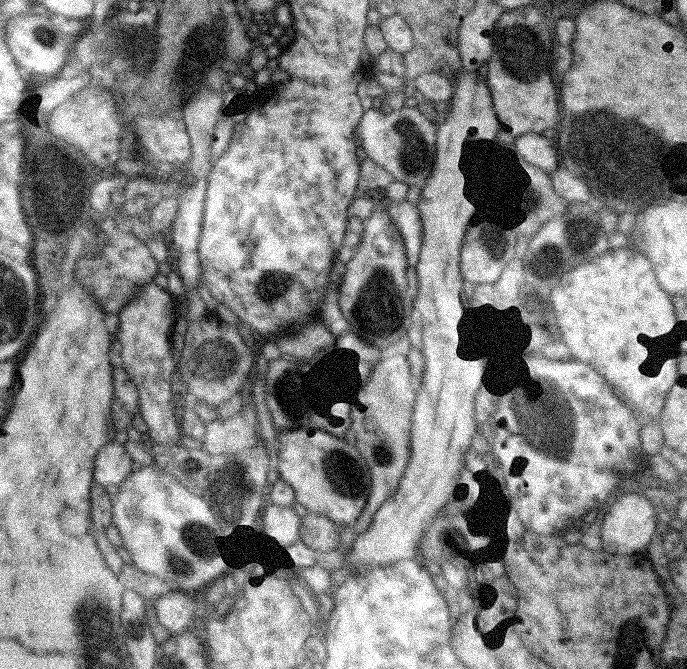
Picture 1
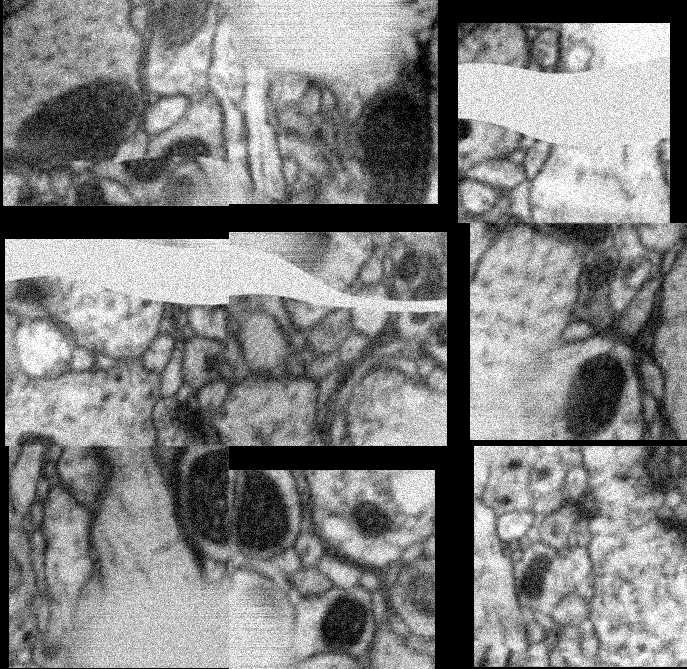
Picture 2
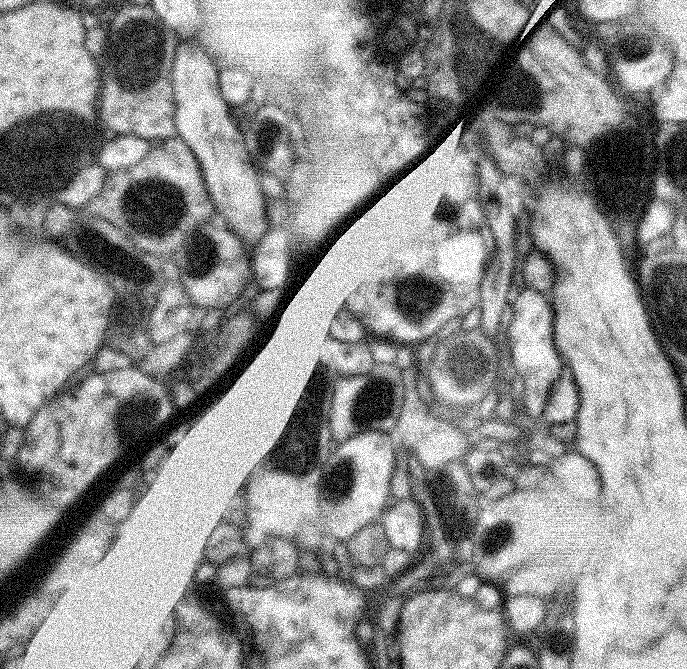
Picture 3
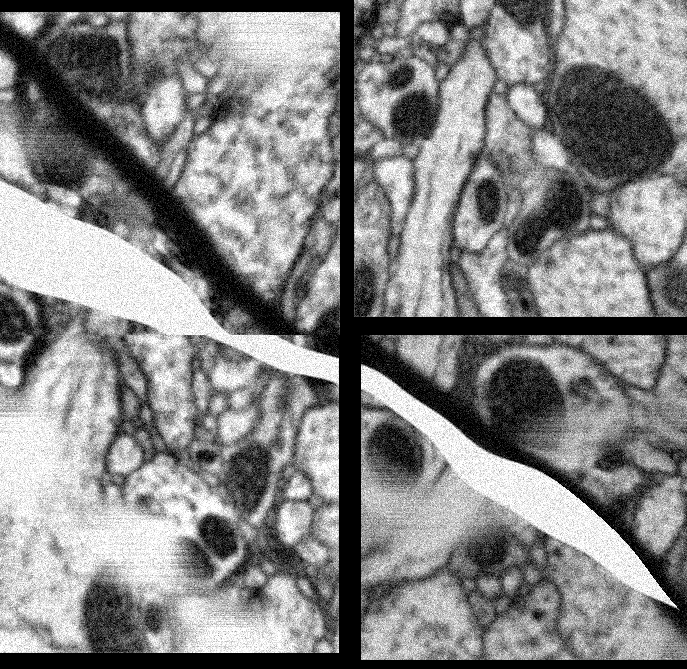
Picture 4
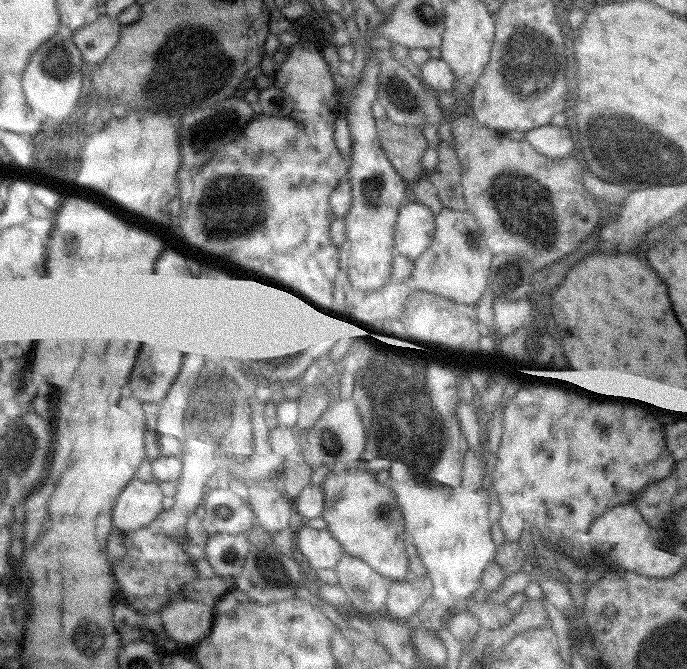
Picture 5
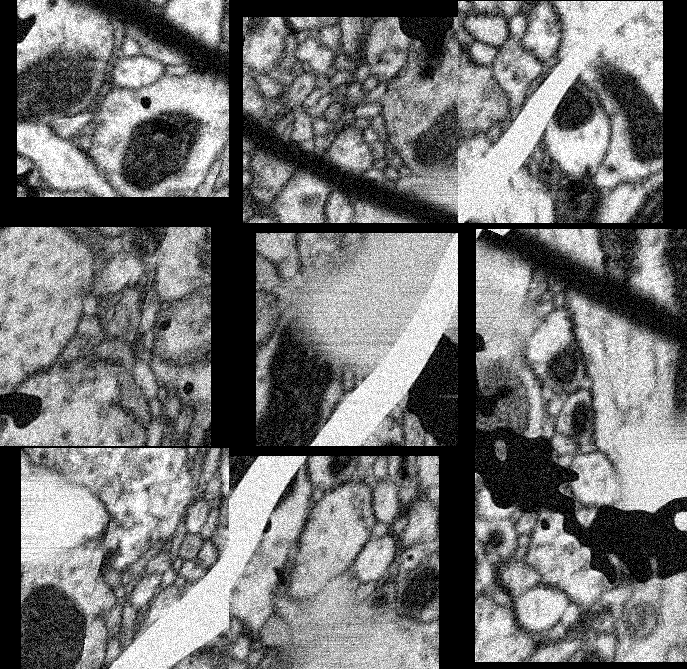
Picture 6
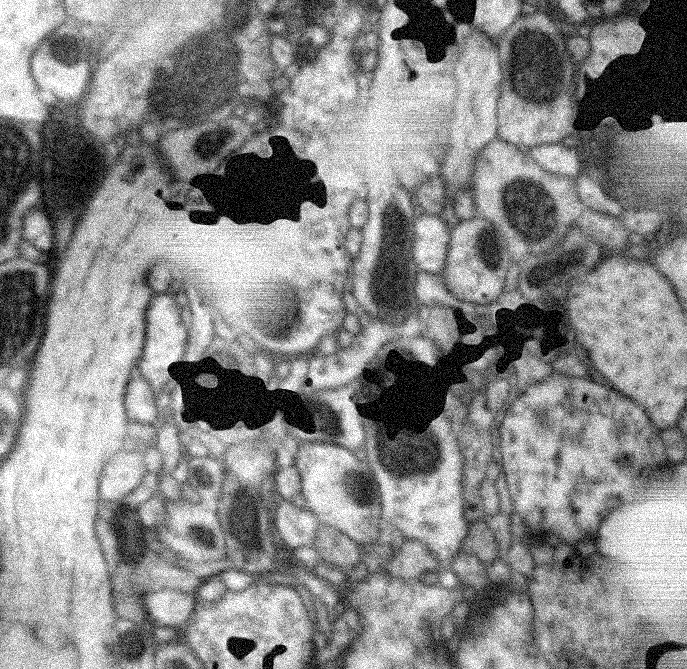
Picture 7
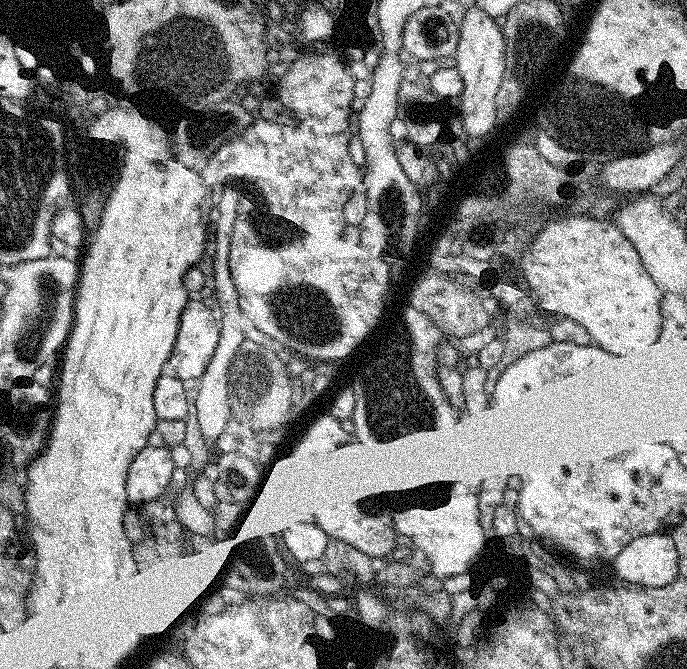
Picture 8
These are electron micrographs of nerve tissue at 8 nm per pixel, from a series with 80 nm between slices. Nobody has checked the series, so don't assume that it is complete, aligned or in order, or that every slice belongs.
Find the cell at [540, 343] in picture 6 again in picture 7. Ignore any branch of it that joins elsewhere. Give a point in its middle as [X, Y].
[167, 335]

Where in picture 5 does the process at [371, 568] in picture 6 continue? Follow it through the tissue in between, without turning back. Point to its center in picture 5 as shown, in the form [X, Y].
[320, 549]

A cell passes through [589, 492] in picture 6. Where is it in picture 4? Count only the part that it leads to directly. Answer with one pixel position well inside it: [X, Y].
[125, 455]

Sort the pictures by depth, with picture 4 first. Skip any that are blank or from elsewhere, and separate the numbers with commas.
4, 1, 2, 3, 7, 8, 5, 6

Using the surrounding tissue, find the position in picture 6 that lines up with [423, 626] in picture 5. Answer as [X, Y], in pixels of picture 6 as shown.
[278, 640]

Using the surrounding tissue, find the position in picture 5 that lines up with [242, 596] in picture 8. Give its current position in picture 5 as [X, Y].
[256, 596]

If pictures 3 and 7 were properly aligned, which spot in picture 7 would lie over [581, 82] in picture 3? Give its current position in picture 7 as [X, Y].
[110, 84]

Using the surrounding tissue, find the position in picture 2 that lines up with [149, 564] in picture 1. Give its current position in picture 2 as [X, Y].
[500, 160]

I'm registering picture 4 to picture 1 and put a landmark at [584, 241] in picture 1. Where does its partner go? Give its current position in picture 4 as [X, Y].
[567, 220]

